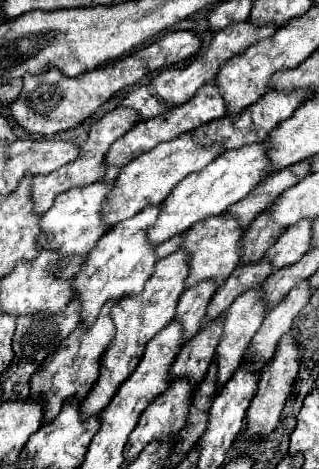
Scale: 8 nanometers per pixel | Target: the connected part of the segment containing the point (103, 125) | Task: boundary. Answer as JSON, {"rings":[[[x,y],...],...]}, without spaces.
{"rings":[[[116,108],[112,112],[108,112],[102,120],[98,120],[92,128],[90,128],[90,136],[88,140],[80,146],[80,154],[74,162],[62,166],[60,170],[54,170],[46,176],[34,176],[32,178],[32,200],[34,200],[34,212],[42,214],[46,212],[46,208],[50,208],[50,204],[54,202],[54,198],[70,188],[80,188],[86,184],[94,184],[100,176],[104,176],[106,166],[104,166],[104,156],[108,152],[108,148],[112,146],[112,142],[116,142],[118,138],[122,138],[134,124],[138,122],[138,114],[130,108]]]}

